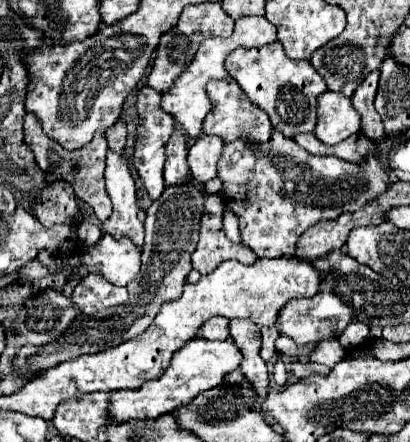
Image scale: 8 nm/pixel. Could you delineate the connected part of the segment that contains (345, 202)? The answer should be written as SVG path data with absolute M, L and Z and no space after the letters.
M235 79L207 83L207 95L211 99L213 109L203 121L203 131L207 135L219 135L225 143L217 175L223 181L221 195L223 199L227 199L225 207L233 211L239 219L241 241L247 247L251 247L259 259L295 255L293 245L297 243L299 235L307 231L307 227L313 227L323 219L337 219L341 213L347 211L359 211L389 187L387 171L383 163L375 157L367 157L361 165L341 161L337 157L315 157L307 153L303 147L299 147L293 139L287 139L281 131L275 131L267 113L261 107L255 107L251 101L247 101L247 95L235 83Z

